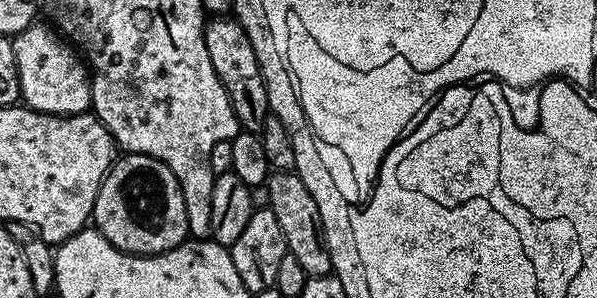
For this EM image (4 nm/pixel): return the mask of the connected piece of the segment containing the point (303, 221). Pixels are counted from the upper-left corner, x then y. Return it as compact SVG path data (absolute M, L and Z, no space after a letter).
M278 170L270 173L267 185L271 192L269 209L279 220L279 228L283 228L288 254L299 260L299 265L308 277L333 273L331 256L325 243L325 229L319 216L319 204L315 204L315 196L307 192L307 184L303 184L303 180L294 171Z

